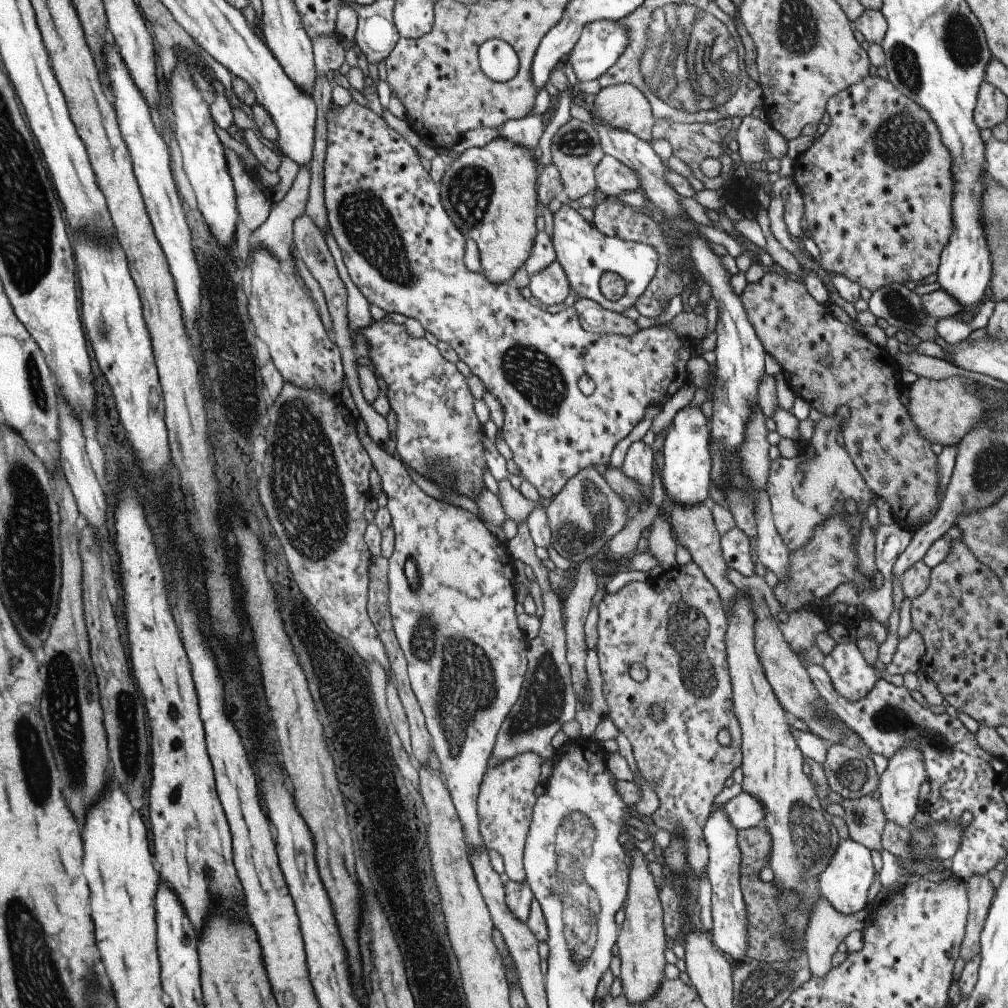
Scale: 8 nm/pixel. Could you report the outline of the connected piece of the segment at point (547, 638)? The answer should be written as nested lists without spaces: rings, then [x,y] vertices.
[[[522,520],[518,524],[517,535],[508,540],[504,545],[510,552],[512,558],[521,560],[530,565],[534,576],[538,580],[544,604],[540,631],[536,638],[529,641],[528,647],[528,672],[524,675],[522,694],[516,700],[514,708],[502,721],[502,728],[498,730],[494,752],[490,756],[490,765],[500,764],[506,758],[514,758],[522,752],[535,751],[540,758],[545,760],[553,759],[556,750],[552,747],[552,738],[566,722],[570,722],[580,709],[577,696],[571,681],[571,668],[567,660],[567,636],[564,628],[563,603],[559,594],[556,594],[548,580],[549,570],[544,566],[536,552],[532,534],[528,530],[528,522]]]

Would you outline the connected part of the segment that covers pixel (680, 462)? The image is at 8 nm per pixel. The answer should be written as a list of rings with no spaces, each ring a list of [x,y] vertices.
[[[688,404],[680,409],[672,420],[663,445],[664,468],[662,468],[663,488],[672,503],[694,506],[708,502],[712,480],[712,458],[710,458],[710,429],[708,419],[701,406]]]

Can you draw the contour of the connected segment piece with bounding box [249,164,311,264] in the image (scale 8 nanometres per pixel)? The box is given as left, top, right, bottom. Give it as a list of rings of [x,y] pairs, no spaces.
[[[310,165],[300,166],[296,179],[294,180],[288,193],[279,202],[274,202],[269,210],[266,222],[250,234],[249,237],[249,252],[252,254],[256,248],[266,248],[272,256],[276,256],[276,260],[286,262],[292,258],[291,248],[294,246],[293,224],[296,218],[304,216],[306,212],[306,202],[308,202],[308,194],[310,194]]]

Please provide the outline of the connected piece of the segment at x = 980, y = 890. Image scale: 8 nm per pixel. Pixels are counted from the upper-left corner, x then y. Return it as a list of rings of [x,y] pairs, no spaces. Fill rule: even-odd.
[[[972,874],[966,885],[969,911],[959,957],[968,962],[974,956],[980,955],[980,935],[989,913],[995,888],[986,874],[978,874],[978,876]]]

